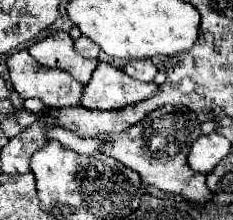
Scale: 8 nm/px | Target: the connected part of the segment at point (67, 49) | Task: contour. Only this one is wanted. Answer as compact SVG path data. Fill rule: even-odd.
M56 30L48 38L32 44L28 48L32 58L40 62L44 68L60 68L68 72L72 78L76 78L80 84L86 84L90 80L98 60L86 60L82 58L72 44L72 38L68 32Z

